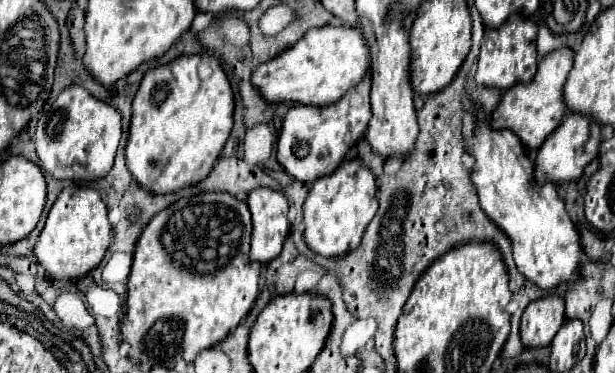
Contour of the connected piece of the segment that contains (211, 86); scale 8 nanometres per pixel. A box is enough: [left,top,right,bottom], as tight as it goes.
[126,55,234,195]

